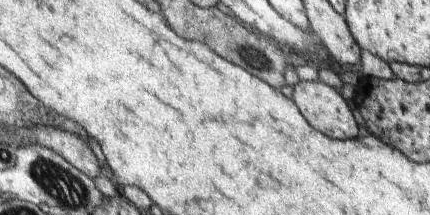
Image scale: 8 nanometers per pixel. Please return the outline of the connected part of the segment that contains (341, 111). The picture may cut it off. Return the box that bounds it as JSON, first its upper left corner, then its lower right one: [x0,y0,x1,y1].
[293,81,360,140]

